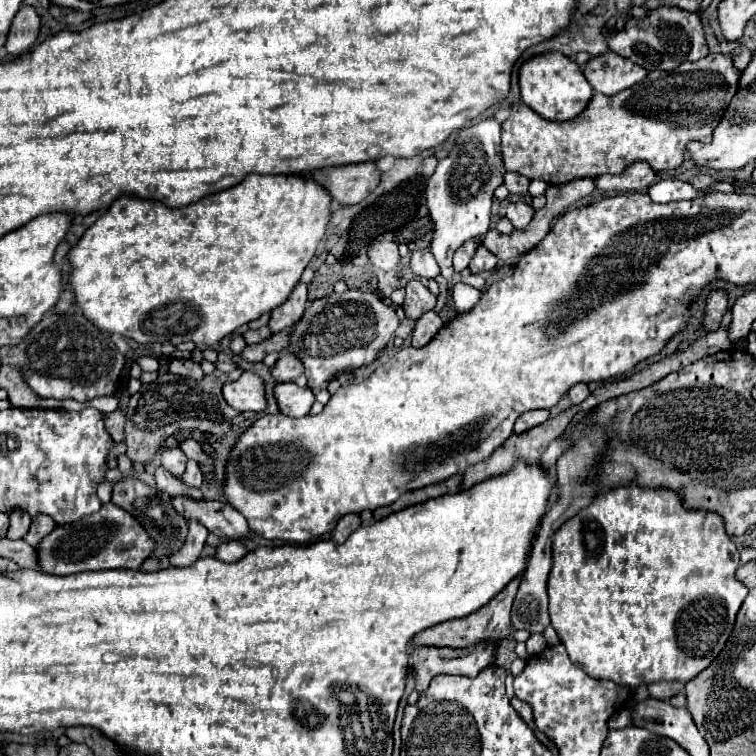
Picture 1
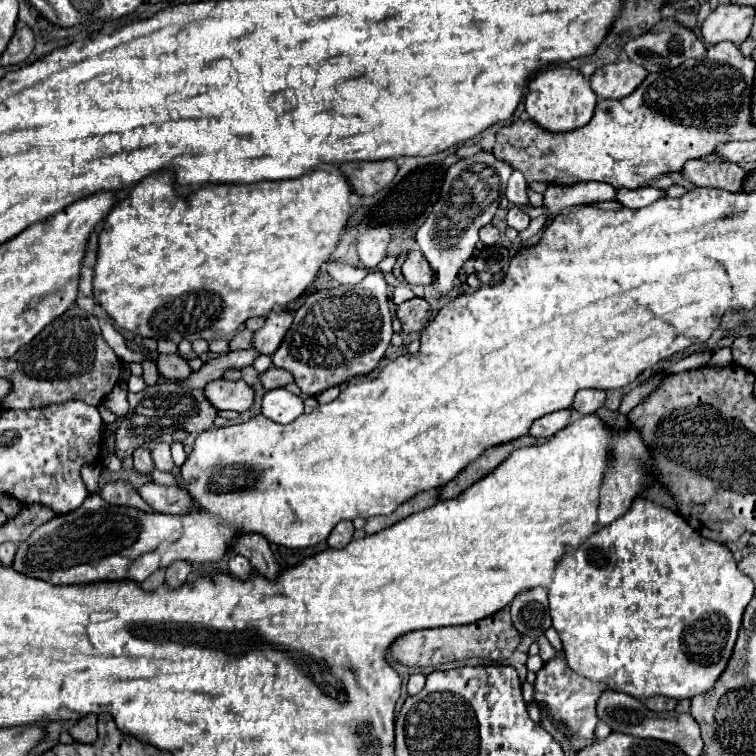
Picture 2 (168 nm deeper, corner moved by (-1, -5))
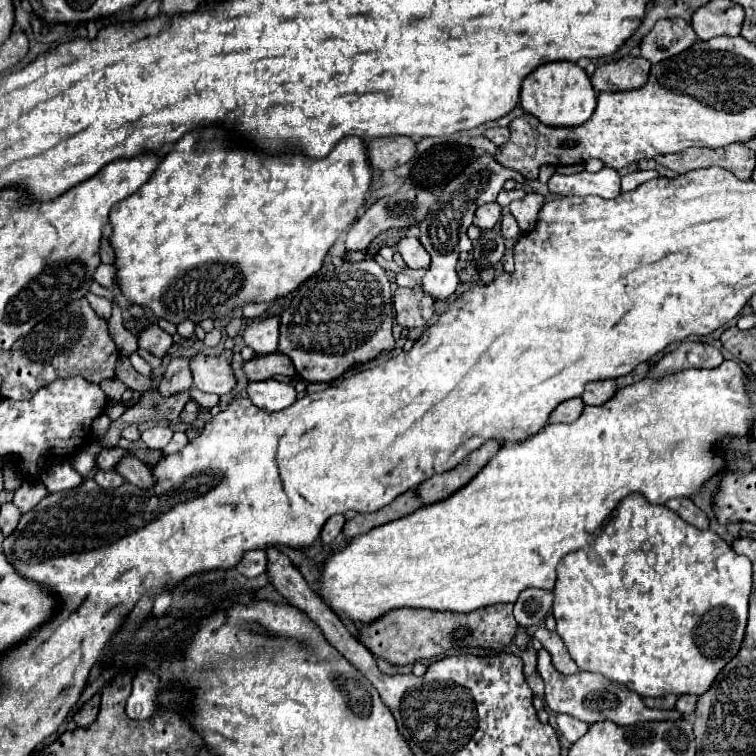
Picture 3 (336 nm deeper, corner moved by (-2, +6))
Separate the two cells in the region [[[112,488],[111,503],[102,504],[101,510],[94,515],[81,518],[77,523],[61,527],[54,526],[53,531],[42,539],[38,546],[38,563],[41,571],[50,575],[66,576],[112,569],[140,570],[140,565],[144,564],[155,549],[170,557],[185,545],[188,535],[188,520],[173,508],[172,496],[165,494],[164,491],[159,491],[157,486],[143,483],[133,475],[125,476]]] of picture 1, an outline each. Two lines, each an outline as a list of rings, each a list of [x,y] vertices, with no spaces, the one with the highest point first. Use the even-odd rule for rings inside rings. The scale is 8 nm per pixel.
[[[133,475],[125,476],[118,483],[115,483],[111,503],[128,511],[130,515],[137,519],[145,532],[148,532],[151,540],[154,541],[154,548],[163,555],[174,555],[185,545],[186,536],[188,535],[188,520],[179,515],[178,511],[173,508],[172,496],[159,491],[157,486],[151,486],[143,483]]]
[[[107,503],[77,523],[54,526],[38,546],[38,563],[41,571],[55,576],[112,569],[140,570],[154,550],[154,541],[137,519],[114,503]]]

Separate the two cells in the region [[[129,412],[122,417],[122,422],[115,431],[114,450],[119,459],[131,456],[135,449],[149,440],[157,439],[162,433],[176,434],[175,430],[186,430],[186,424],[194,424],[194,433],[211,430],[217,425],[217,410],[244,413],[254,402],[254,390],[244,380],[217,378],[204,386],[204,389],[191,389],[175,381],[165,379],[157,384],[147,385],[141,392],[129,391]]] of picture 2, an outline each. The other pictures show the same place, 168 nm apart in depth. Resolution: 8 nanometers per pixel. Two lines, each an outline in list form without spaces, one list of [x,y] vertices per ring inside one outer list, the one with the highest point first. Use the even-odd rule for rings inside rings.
[[[217,378],[206,384],[203,389],[206,401],[217,410],[244,413],[254,402],[254,390],[244,380]]]
[[[168,379],[147,385],[138,393],[129,391],[127,400],[129,401],[129,412],[122,417],[122,422],[115,431],[114,450],[119,459],[131,456],[135,449],[149,440],[156,440],[162,433],[176,434],[175,430],[186,430],[186,424],[194,424],[192,436],[211,430],[217,425],[215,420],[217,411],[210,401],[206,401],[203,389],[185,388]]]

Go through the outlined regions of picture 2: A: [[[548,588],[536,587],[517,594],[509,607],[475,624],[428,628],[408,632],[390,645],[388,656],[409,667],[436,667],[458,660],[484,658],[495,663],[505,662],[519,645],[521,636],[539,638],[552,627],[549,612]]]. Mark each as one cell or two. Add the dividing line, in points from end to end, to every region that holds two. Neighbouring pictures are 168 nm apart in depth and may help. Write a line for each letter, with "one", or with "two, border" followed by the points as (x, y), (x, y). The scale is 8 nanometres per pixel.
A: two, border (509, 606), (513, 627), (521, 635)

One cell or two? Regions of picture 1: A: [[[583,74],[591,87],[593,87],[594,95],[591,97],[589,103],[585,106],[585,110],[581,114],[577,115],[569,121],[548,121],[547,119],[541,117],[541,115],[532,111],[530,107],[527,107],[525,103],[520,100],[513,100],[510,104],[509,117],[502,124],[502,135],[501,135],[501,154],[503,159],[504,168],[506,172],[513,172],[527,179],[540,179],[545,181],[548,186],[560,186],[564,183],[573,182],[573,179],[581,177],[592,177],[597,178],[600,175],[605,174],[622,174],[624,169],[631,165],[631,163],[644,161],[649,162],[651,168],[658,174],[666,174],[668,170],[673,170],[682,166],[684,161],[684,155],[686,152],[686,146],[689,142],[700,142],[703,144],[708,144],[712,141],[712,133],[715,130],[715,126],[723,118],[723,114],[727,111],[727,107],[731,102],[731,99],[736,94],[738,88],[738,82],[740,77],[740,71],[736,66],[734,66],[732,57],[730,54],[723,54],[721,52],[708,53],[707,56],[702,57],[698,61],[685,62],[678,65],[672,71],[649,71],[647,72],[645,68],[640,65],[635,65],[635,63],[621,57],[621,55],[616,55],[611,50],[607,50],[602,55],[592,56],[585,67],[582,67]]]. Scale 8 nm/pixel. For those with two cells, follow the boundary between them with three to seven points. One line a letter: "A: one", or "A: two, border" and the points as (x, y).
A: two, border (648, 72), (639, 82), (619, 92), (610, 95), (603, 92), (594, 92)

